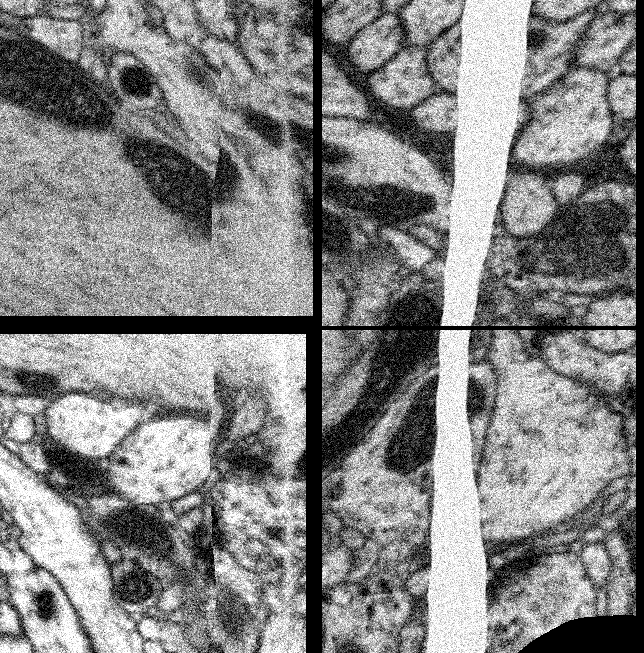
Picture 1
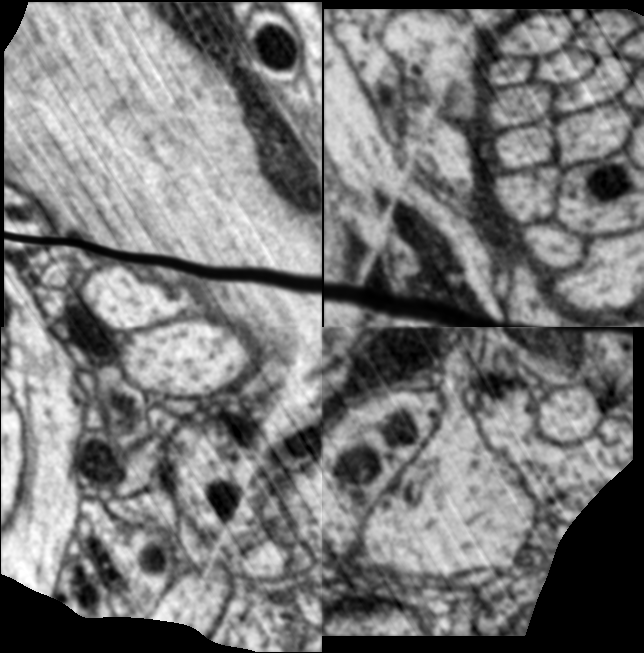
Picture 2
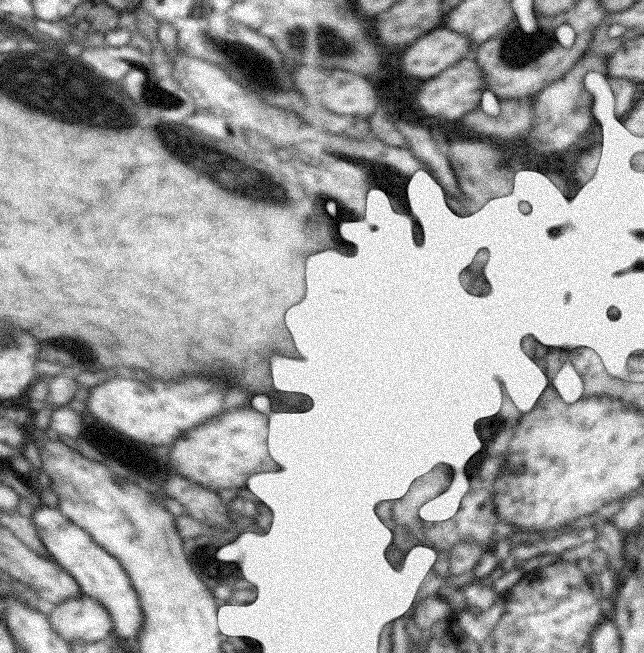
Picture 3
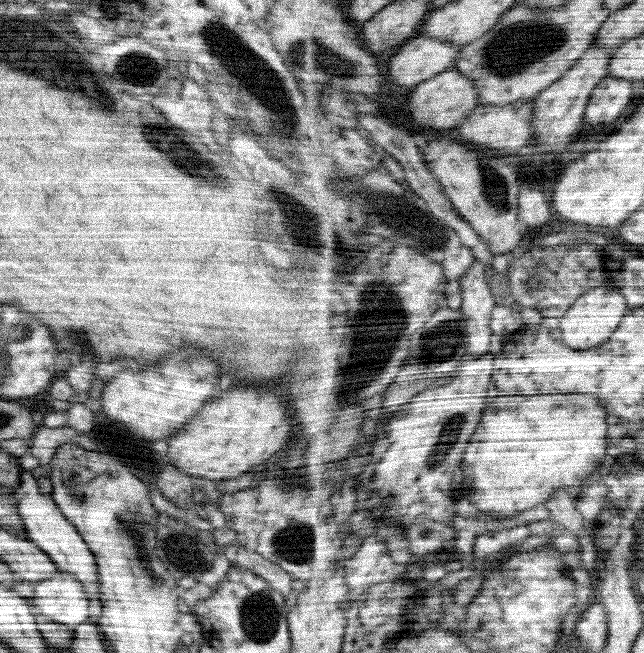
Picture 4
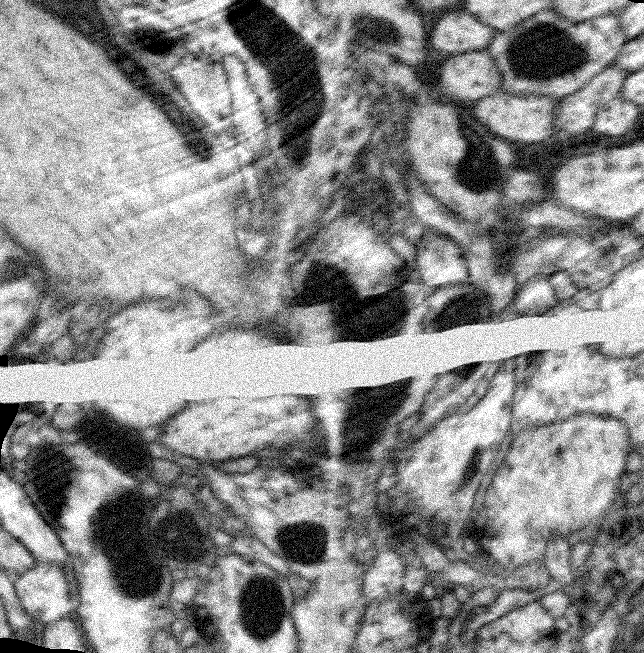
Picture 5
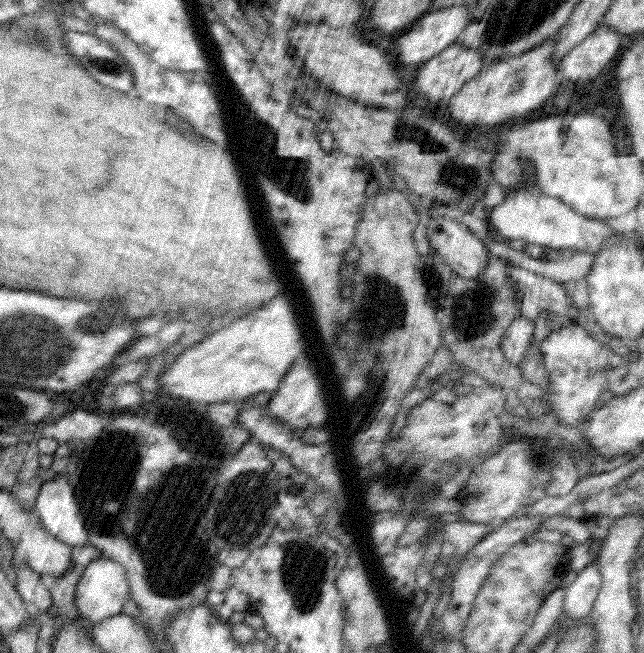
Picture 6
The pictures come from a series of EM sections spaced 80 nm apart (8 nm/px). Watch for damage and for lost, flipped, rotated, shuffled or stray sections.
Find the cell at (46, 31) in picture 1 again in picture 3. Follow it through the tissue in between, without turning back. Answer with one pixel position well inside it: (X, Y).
(102, 62)

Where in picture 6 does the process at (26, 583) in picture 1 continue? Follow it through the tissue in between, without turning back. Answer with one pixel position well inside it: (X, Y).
(56, 508)

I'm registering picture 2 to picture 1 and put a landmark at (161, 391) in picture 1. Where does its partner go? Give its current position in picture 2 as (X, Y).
(201, 299)

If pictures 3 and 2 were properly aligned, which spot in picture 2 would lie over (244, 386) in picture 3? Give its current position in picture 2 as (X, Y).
(230, 295)

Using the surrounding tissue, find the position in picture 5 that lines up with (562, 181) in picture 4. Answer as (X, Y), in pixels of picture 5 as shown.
(570, 174)

